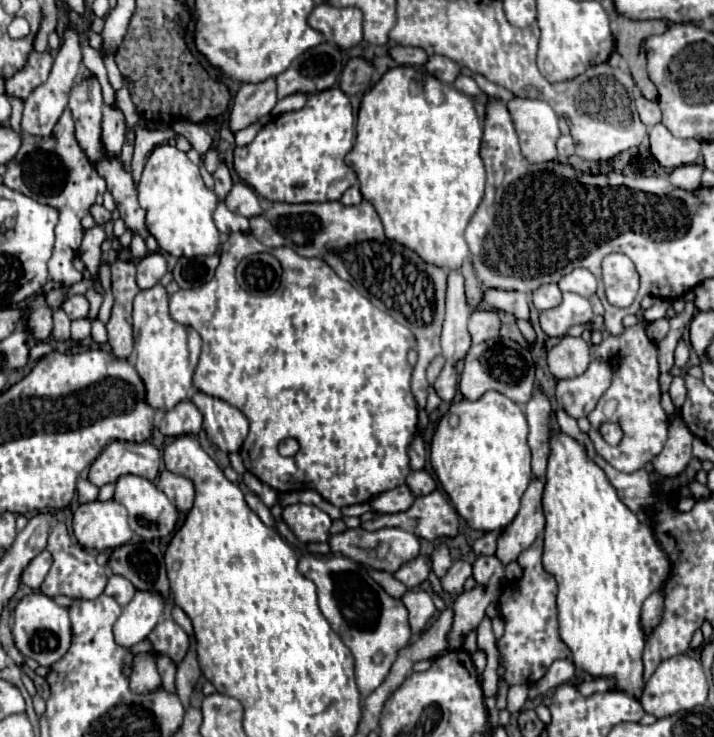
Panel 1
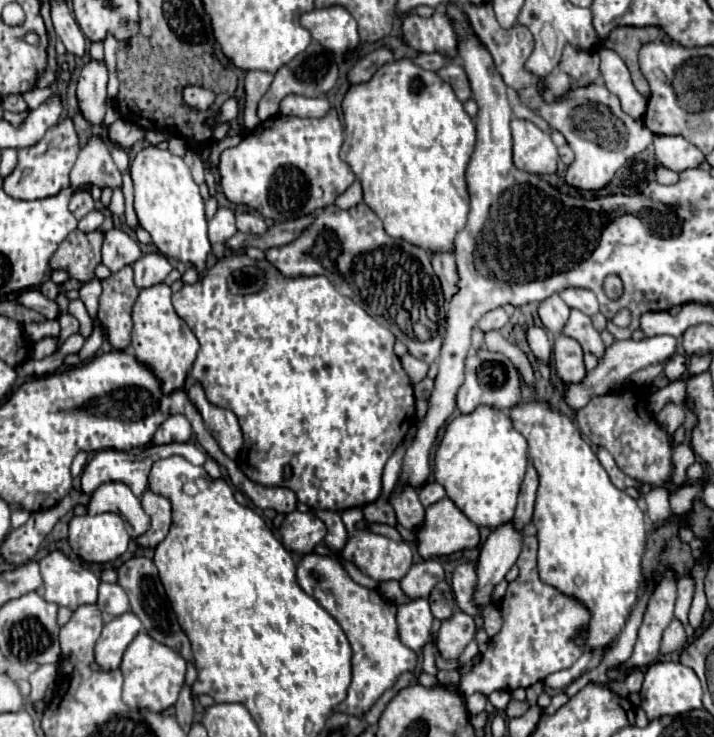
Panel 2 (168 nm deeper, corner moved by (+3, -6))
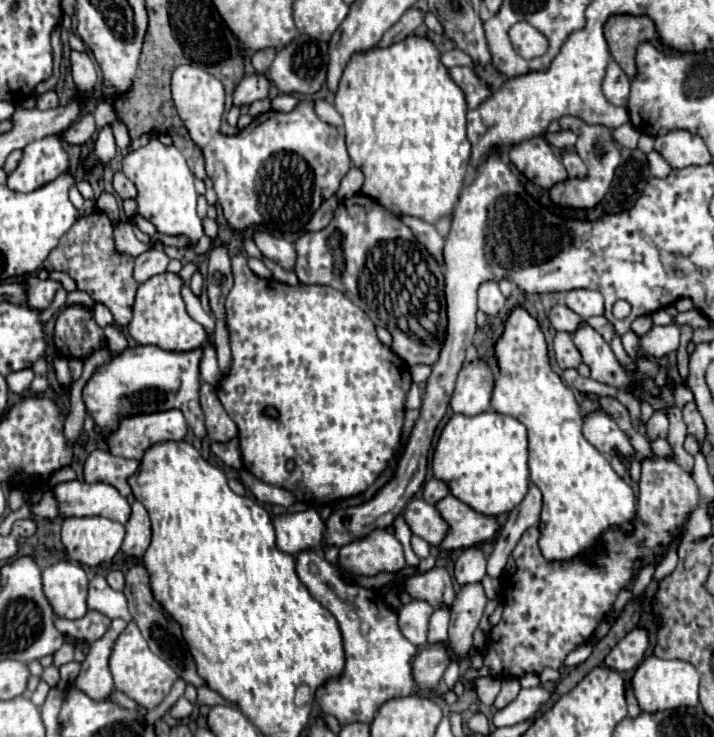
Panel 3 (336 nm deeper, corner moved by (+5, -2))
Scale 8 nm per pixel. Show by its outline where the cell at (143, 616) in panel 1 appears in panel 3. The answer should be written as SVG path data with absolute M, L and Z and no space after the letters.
M119 618L111 620L111 626L105 632L105 636L89 644L89 652L85 662L81 664L81 672L75 680L75 686L95 700L107 698L113 692L113 676L109 670L109 658L111 658L111 648L125 626L127 626L125 620L119 620Z

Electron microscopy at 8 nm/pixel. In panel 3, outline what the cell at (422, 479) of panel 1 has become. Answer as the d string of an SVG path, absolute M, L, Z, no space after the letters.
M431 478L429 482L425 482L423 486L423 498L429 504L437 504L441 498L445 498L449 494L449 486L437 478Z

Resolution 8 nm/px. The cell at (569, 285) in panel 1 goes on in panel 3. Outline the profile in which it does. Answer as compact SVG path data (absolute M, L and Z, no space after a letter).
M571 290L565 296L565 304L583 320L603 314L603 296L595 290Z

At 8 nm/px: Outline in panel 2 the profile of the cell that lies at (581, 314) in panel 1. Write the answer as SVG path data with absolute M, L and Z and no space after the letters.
M577 310L571 312L571 318L565 324L563 334L575 338L581 344L583 352L593 354L595 358L603 358L603 354L607 350L605 344L603 344L603 340L601 340L601 336L599 336L599 332L593 328L591 318L585 316L583 312L577 312Z

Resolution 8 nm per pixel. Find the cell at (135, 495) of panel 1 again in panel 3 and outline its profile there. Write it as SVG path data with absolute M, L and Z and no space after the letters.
M81 480L65 482L53 488L61 516L107 516L125 524L131 516L131 504L111 484L95 482L87 484Z

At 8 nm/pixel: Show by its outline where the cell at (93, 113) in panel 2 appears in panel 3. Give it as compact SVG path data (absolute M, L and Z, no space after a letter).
M87 112L87 114L83 114L81 118L77 118L77 120L67 128L67 132L65 132L63 136L65 136L65 140L71 142L71 144L85 144L85 142L91 138L93 132L95 132L95 116L93 116L91 112Z

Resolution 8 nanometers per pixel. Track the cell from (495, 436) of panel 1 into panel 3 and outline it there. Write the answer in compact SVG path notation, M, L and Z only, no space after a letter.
M499 412L477 416L455 414L443 428L432 460L433 476L443 480L451 494L475 512L499 516L511 512L527 494L527 430L521 422Z

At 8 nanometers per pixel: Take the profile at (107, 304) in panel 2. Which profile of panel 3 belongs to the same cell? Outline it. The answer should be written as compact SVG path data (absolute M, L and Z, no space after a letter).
M97 210L91 216L81 216L69 232L61 238L59 246L43 262L47 272L57 270L75 278L77 288L85 290L95 302L107 306L115 318L115 324L125 328L133 318L133 300L137 292L137 282L133 280L133 258L115 252L113 244L113 224L109 218Z

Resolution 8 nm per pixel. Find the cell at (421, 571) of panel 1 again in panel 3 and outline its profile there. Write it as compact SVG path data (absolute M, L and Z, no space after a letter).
M439 566L431 568L429 572L405 578L403 586L405 586L405 592L411 594L411 598L425 600L435 608L439 608L441 604L451 606L451 602L455 600L455 588L453 588L451 576L445 568L439 568Z

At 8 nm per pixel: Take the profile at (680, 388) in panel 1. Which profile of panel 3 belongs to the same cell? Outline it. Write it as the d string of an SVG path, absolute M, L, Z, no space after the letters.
M655 412L649 420L647 420L647 438L665 438L667 436L667 428L669 428L669 420L665 412Z

